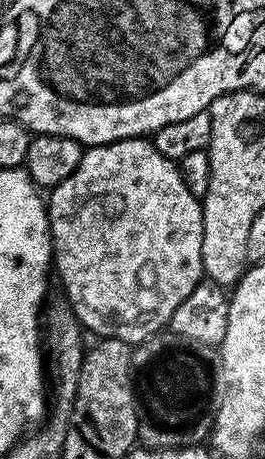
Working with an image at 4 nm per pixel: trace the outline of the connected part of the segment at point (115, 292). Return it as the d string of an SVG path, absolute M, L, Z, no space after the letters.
M144 137L124 138L118 142L108 142L102 146L91 146L86 149L83 160L79 160L79 168L63 180L63 184L52 187L47 194L47 213L49 215L49 236L53 240L53 261L55 274L61 277L61 286L65 289L64 297L67 305L73 309L73 315L90 335L98 339L114 338L130 344L146 342L154 334L168 327L171 316L187 296L202 281L201 253L203 252L203 212L201 202L191 192L187 192L187 184L183 184L178 163L172 158L165 158Z

